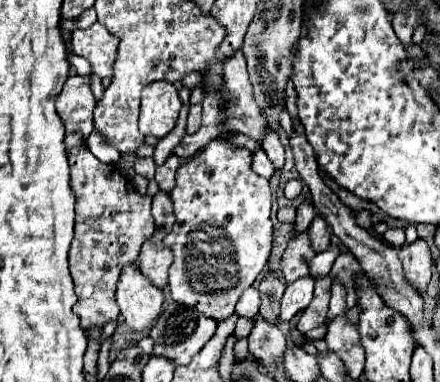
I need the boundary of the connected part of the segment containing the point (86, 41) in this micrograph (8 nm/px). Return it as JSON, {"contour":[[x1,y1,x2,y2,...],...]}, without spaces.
{"contour":[[100,22,86,30,74,30,70,48,74,54,84,56,92,64,94,74,98,74,100,78,112,76,112,66,118,52,118,38,110,34]]}

